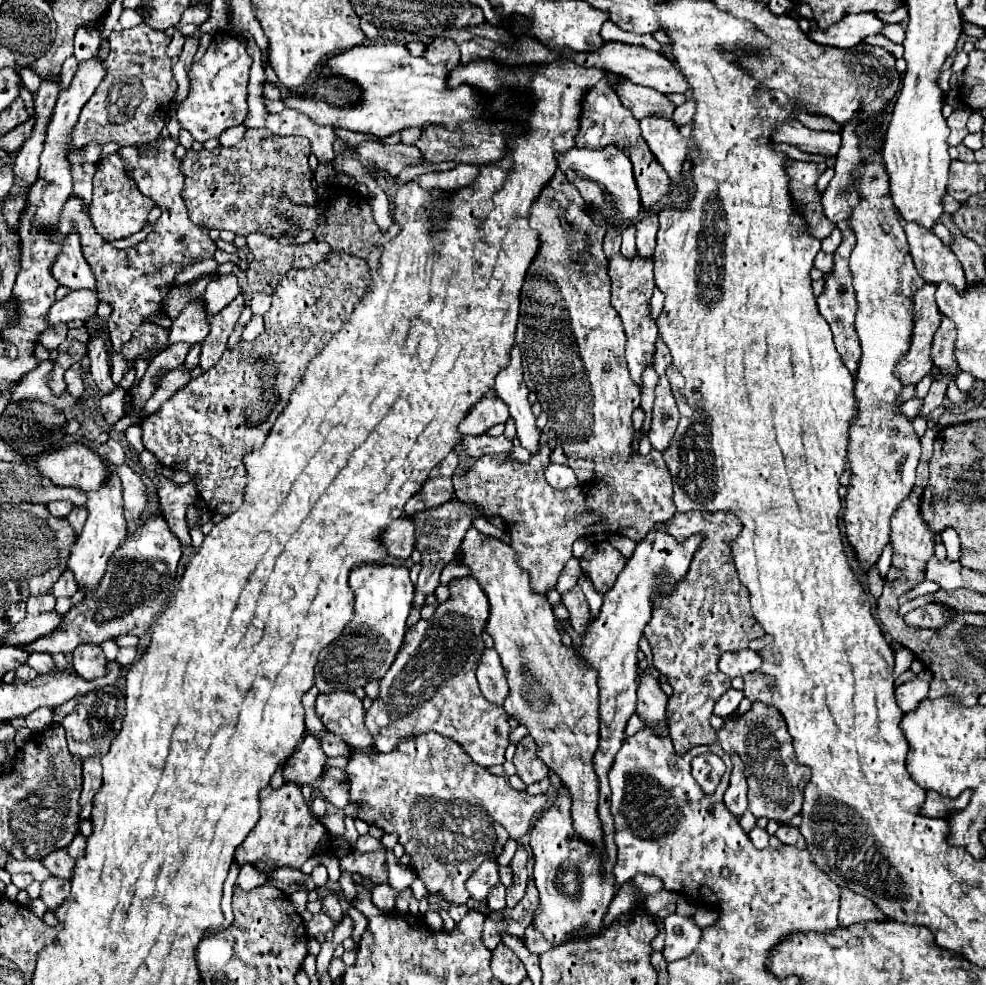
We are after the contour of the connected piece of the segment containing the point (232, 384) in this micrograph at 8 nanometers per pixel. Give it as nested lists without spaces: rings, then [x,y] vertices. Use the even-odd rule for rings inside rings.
[[[331,252],[313,268],[289,270],[273,292],[271,308],[263,314],[263,334],[253,342],[241,340],[235,348],[227,348],[211,370],[177,390],[159,412],[143,420],[145,448],[163,466],[189,472],[191,480],[197,480],[199,498],[213,514],[227,516],[239,508],[245,488],[243,456],[265,442],[307,362],[343,326],[367,286],[365,260],[345,252]]]

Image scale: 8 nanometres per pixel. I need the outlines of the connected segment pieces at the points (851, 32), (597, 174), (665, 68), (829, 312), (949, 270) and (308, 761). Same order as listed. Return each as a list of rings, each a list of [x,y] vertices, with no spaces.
[[[863,12],[863,14],[849,14],[825,30],[819,26],[813,26],[807,32],[807,36],[817,44],[835,46],[835,48],[851,48],[853,44],[859,44],[865,36],[877,34],[883,26],[885,22],[875,18],[871,12]]]
[[[571,148],[569,152],[565,152],[565,154],[559,156],[559,168],[563,172],[565,170],[575,170],[581,176],[593,180],[605,192],[609,192],[609,196],[617,204],[615,212],[607,216],[607,222],[611,226],[625,228],[625,226],[629,226],[629,222],[633,222],[639,216],[641,196],[639,196],[639,190],[637,190],[637,184],[635,184],[635,178],[633,178],[633,168],[631,168],[625,152],[619,152],[619,148],[603,148],[603,152],[591,152],[591,150],[583,150],[583,148]]]
[[[605,42],[601,46],[601,52],[593,52],[593,56],[573,54],[573,60],[577,60],[577,64],[589,64],[589,66],[605,68],[607,72],[617,72],[617,74],[625,76],[627,80],[641,84],[641,86],[651,86],[657,90],[661,88],[663,94],[687,92],[687,88],[689,88],[685,74],[681,70],[677,70],[671,60],[667,60],[663,54],[657,54],[643,46],[631,46],[631,44],[623,44],[623,42]]]
[[[845,230],[843,232],[843,240],[835,252],[835,270],[833,274],[825,276],[827,284],[825,284],[825,290],[823,294],[817,298],[817,306],[819,306],[819,312],[821,316],[829,322],[831,326],[831,332],[833,332],[833,340],[835,340],[835,346],[837,346],[837,352],[841,354],[843,358],[843,364],[849,368],[849,372],[853,374],[853,378],[857,376],[857,364],[859,364],[859,358],[861,358],[861,346],[859,346],[859,340],[857,340],[857,332],[853,328],[853,320],[855,320],[855,310],[857,310],[857,302],[855,302],[855,296],[853,296],[853,280],[849,280],[849,252],[853,250],[853,232]]]
[[[901,220],[901,226],[905,228],[911,246],[909,254],[919,276],[931,284],[949,282],[957,288],[957,292],[963,294],[967,282],[957,256],[927,228],[919,228],[919,224],[905,224],[905,220]]]
[[[307,736],[299,752],[295,752],[283,768],[283,778],[287,782],[297,784],[315,784],[321,778],[323,764],[327,756],[323,754],[319,740],[315,736]]]

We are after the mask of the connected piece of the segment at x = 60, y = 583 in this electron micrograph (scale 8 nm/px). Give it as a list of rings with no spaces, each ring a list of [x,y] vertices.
[[[65,570],[61,574],[61,578],[55,582],[55,586],[51,588],[53,596],[61,598],[61,596],[73,596],[77,592],[77,582],[75,582],[75,576],[71,570]]]

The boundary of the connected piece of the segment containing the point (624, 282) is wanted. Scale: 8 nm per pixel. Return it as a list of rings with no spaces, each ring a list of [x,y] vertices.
[[[615,254],[609,260],[609,276],[611,276],[611,282],[613,282],[611,304],[617,310],[621,322],[625,326],[625,336],[627,336],[625,358],[627,358],[627,366],[629,366],[629,372],[633,376],[633,382],[641,384],[641,374],[643,374],[645,366],[651,362],[651,358],[653,358],[655,340],[659,336],[657,324],[649,316],[649,300],[651,300],[651,294],[653,294],[653,288],[655,288],[653,262],[651,260],[643,260],[639,256],[629,262],[621,254]]]

